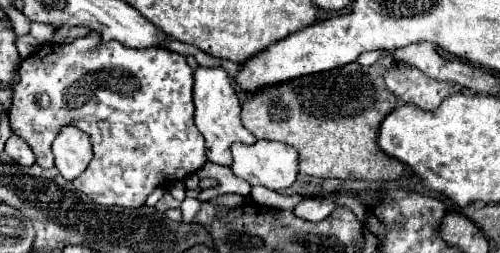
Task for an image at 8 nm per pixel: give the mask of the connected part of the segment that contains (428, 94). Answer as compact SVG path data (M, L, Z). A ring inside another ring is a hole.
M394 63L384 73L384 79L400 103L412 103L426 111L436 109L444 97L462 91L456 83L430 79L420 69L404 63Z

